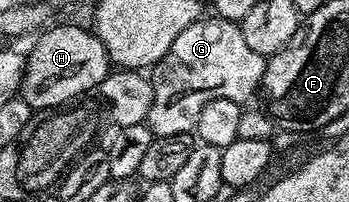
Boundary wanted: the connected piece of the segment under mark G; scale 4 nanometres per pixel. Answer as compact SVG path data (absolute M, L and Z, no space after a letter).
M202 17L197 19L179 37L175 37L171 49L157 63L151 71L151 94L149 96L149 114L147 126L154 136L179 135L188 136L197 126L199 109L207 105L207 101L226 99L245 105L253 94L258 94L261 82L265 76L266 56L255 53L255 49L247 46L247 40L243 38L240 26L226 19L216 17Z

